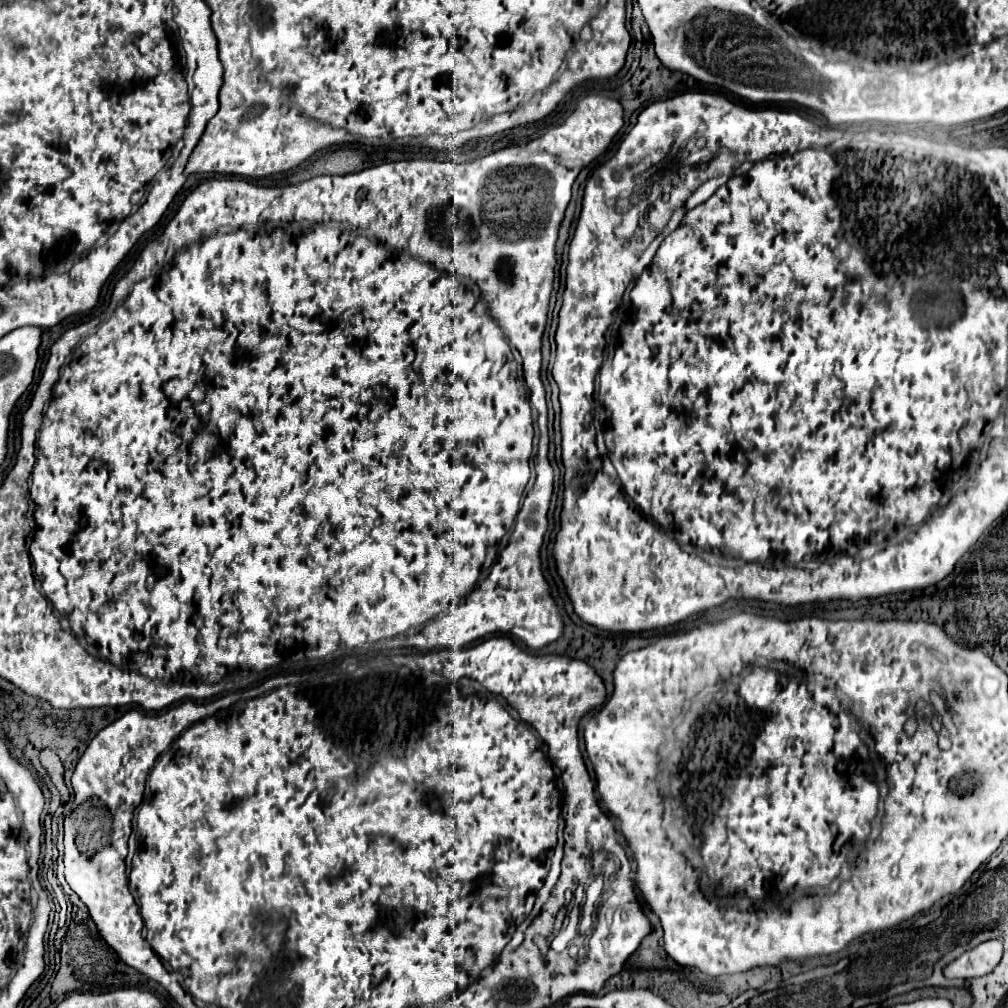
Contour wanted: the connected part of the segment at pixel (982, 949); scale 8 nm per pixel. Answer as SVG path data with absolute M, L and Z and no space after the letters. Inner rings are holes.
M989 940L953 960L943 970L943 974L947 978L963 978L963 980L969 980L973 976L985 976L999 964L1001 956L1003 944L999 940Z

